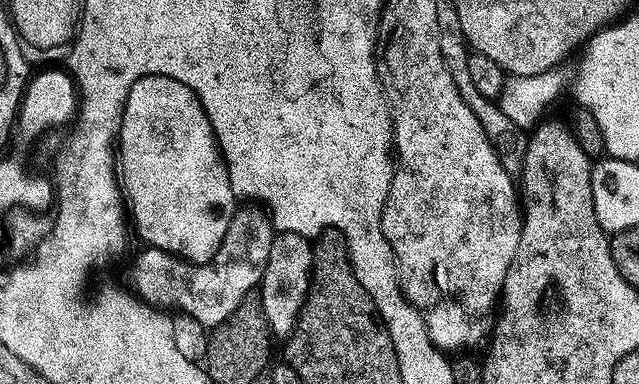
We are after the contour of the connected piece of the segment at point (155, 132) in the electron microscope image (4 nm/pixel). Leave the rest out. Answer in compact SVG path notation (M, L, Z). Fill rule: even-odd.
M165 75L139 77L137 83L133 83L133 87L127 96L127 106L123 108L123 122L119 128L117 169L121 174L121 188L125 194L126 204L129 206L129 217L133 222L134 232L136 229L147 240L146 244L150 248L166 249L168 253L193 261L196 265L203 265L207 261L214 259L221 247L221 243L225 239L225 231L229 231L229 223L233 219L237 208L237 198L235 192L231 190L227 165L223 161L222 153L219 152L219 143L215 140L215 132L211 126L211 120L207 118L207 113L199 102L198 95L188 85Z

